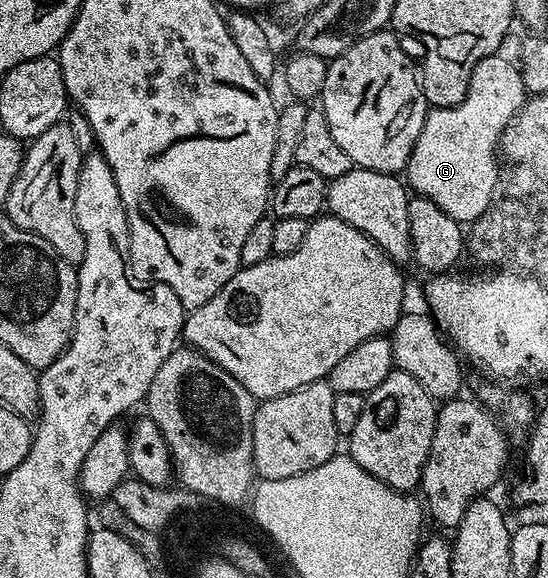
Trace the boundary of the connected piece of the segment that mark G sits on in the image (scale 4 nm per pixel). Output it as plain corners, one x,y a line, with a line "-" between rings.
497,54
486,56
480,62
476,62
474,64
474,69
472,70
470,89
466,91
466,97
456,106
452,106
451,108
430,108
429,111
427,111
426,117
424,118
424,126
420,130
420,138
416,138
416,146
412,146
412,154
408,158
408,162
406,163
406,167
404,169
405,183
409,185
409,187
413,189
417,195
428,198
432,202
436,202
436,206
440,206
440,210
444,210
444,214
448,214
448,218
457,220
458,223
463,226
473,224
474,221
481,218
484,213
491,211
493,204
490,203
493,202
494,191
498,188
498,160
500,164
498,151
500,148
502,133
505,132
508,125
513,122
515,116
518,115
519,110
522,109
522,106
526,103
527,99
528,93
526,91
525,84
522,81
522,73
519,71
518,64
506,62

